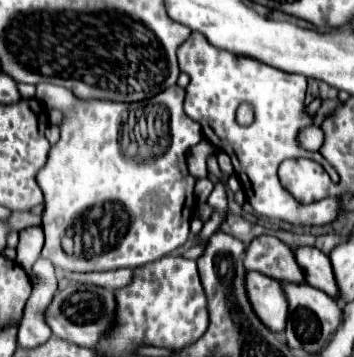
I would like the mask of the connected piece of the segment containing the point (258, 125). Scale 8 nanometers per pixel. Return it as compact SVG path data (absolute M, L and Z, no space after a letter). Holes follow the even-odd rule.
M196 31L180 45L176 53L180 71L190 77L184 111L190 119L202 125L204 139L208 139L218 151L228 153L246 201L254 207L254 211L262 217L282 219L294 225L324 225L334 221L338 215L336 197L326 197L304 205L298 203L278 181L278 165L284 159L306 157L318 163L322 157L318 151L304 151L296 143L298 131L306 125L312 125L312 119L304 113L306 77L284 73L266 63L260 63L258 59L218 49ZM242 101L250 101L256 109L256 119L248 127L240 127L234 119Z

